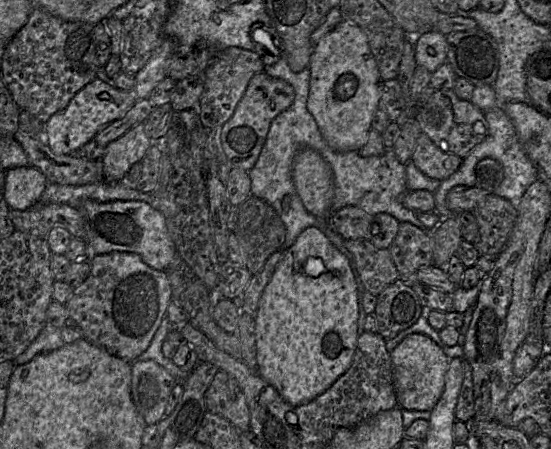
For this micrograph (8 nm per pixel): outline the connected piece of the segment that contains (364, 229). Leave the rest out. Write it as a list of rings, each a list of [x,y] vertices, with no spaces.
[[[344,206],[329,218],[344,239],[368,239],[371,236],[373,216],[357,206]]]

